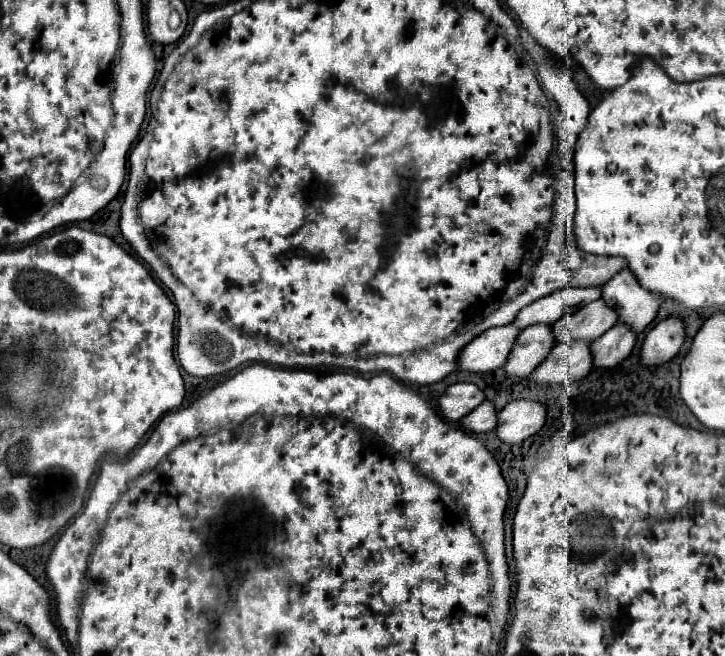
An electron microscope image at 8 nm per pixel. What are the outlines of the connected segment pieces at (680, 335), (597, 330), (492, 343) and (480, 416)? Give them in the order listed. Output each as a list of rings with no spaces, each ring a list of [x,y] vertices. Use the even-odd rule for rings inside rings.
[[[667,318],[651,328],[643,340],[643,348],[639,354],[641,366],[659,366],[673,360],[683,344],[685,332],[683,322],[679,318]]]
[[[595,300],[585,304],[585,308],[559,318],[553,324],[553,336],[563,344],[571,344],[571,340],[597,340],[615,324],[617,314],[605,306],[603,300]]]
[[[511,324],[485,330],[473,342],[469,342],[457,358],[457,370],[465,372],[493,372],[505,364],[511,354],[513,340],[519,330]]]
[[[485,400],[485,402],[481,402],[481,406],[477,406],[473,412],[469,412],[469,416],[463,416],[459,420],[459,424],[465,432],[473,432],[473,434],[491,432],[493,426],[497,424],[497,412],[495,412],[493,404],[489,400]]]

